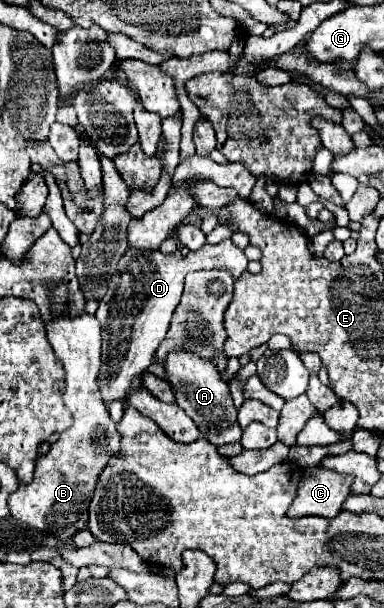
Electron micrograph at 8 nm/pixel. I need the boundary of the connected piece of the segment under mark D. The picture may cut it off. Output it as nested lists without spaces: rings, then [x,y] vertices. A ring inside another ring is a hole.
[[[225,239],[217,245],[205,243],[199,251],[191,251],[189,255],[183,255],[181,251],[163,255],[159,251],[141,251],[137,247],[129,247],[119,259],[107,293],[103,295],[95,313],[103,331],[103,361],[99,375],[103,401],[109,403],[123,399],[129,391],[131,379],[139,373],[145,373],[145,369],[151,365],[159,343],[165,339],[171,315],[181,299],[183,279],[187,273],[201,269],[227,269],[237,279],[247,269],[247,263],[249,259],[245,257],[243,249],[233,245],[231,239]]]

